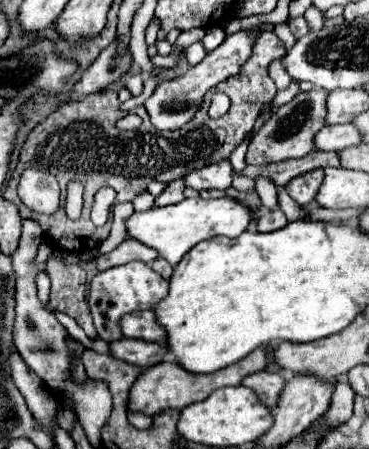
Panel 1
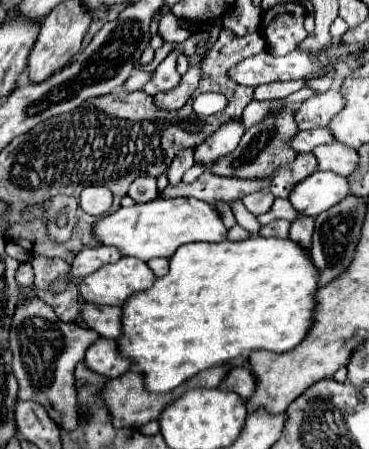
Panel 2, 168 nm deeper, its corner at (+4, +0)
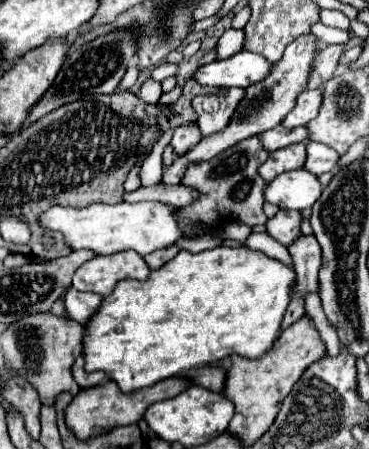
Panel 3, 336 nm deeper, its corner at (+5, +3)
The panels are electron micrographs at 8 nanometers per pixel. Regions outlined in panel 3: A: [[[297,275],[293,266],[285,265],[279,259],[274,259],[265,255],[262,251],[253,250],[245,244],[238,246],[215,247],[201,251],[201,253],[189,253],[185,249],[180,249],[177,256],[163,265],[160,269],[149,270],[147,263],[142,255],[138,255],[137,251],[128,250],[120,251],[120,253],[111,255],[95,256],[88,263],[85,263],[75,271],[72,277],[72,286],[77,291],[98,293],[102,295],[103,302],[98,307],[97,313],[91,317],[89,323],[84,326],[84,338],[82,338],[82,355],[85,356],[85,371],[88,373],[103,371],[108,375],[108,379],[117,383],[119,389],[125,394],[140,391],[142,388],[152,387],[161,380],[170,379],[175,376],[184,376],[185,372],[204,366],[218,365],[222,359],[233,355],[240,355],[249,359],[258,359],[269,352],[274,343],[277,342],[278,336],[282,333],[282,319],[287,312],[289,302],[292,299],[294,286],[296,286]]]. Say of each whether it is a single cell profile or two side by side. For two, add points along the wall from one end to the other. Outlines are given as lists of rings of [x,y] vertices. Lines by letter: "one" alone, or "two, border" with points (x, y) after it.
A: two, border (150, 270), (148, 277), (143, 281), (133, 278), (121, 280), (104, 297)

